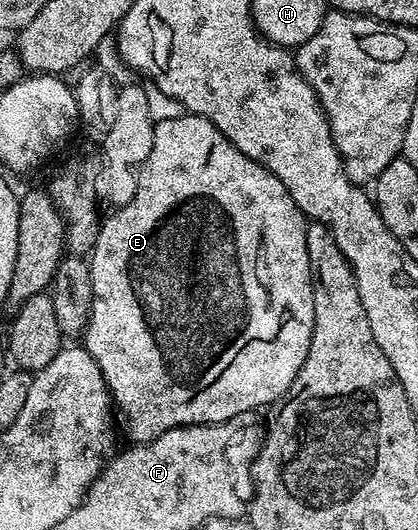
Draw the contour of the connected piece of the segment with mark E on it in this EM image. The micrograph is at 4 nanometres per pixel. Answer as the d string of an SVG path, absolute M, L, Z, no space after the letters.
M185 114L154 125L152 150L138 169L138 185L134 197L121 205L110 217L101 221L89 253L90 277L94 301L90 321L86 324L84 347L100 366L113 407L134 444L147 444L173 428L193 424L218 424L235 418L244 411L261 410L265 404L281 401L292 386L304 358L314 329L314 281L310 275L310 259L306 249L307 217L292 202L292 194L284 190L284 182L264 166L252 162L212 122L203 116Z

